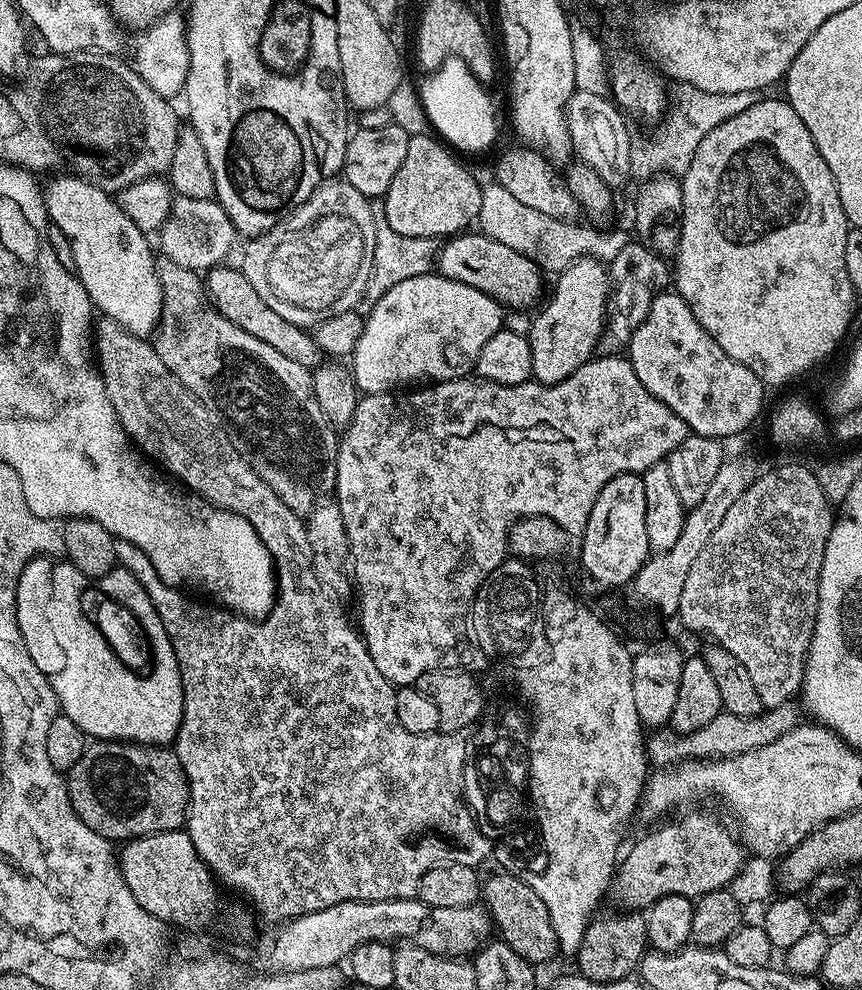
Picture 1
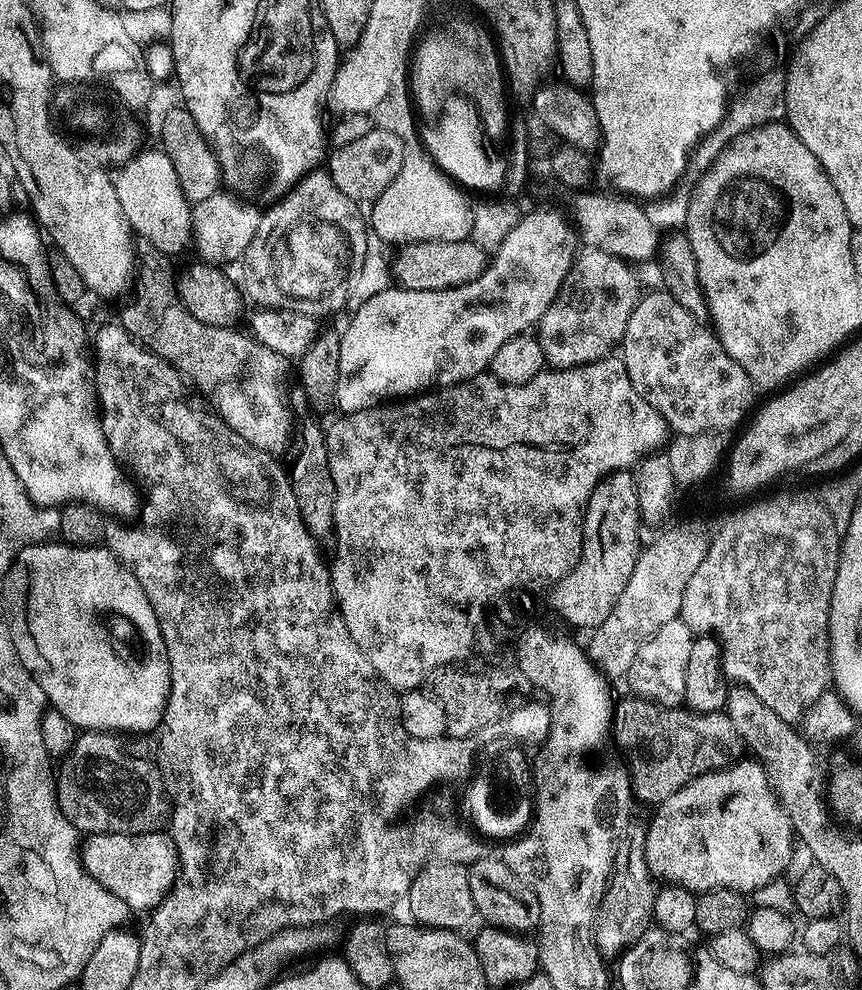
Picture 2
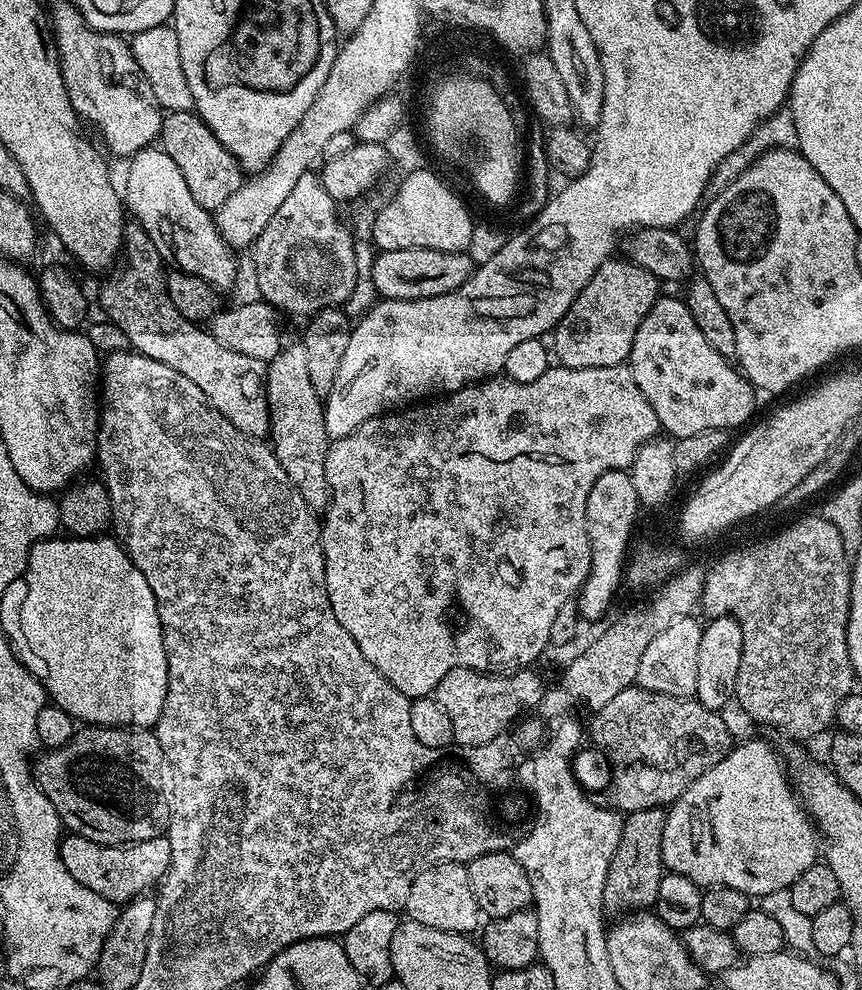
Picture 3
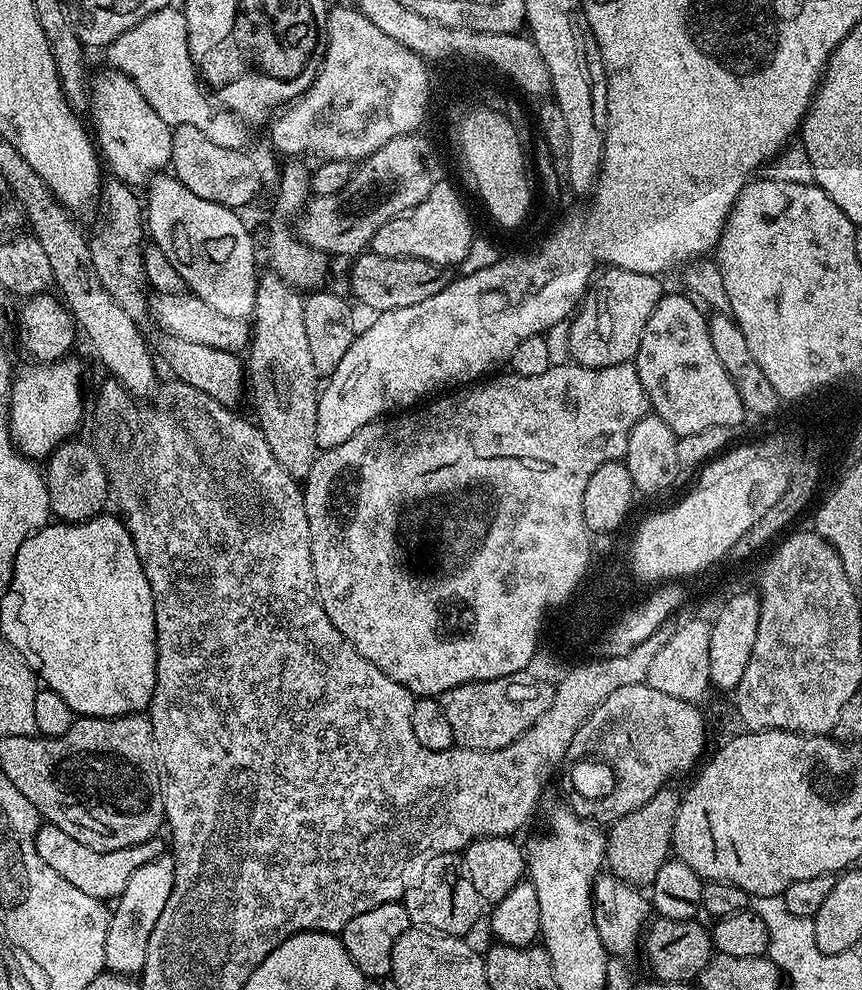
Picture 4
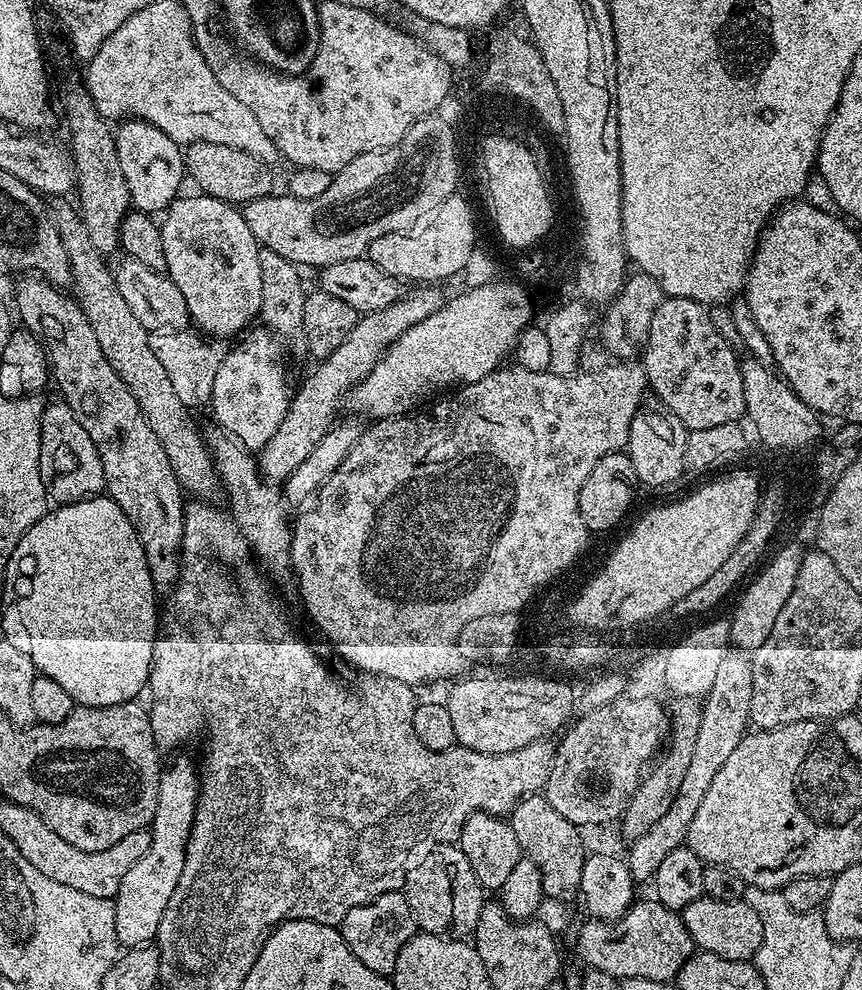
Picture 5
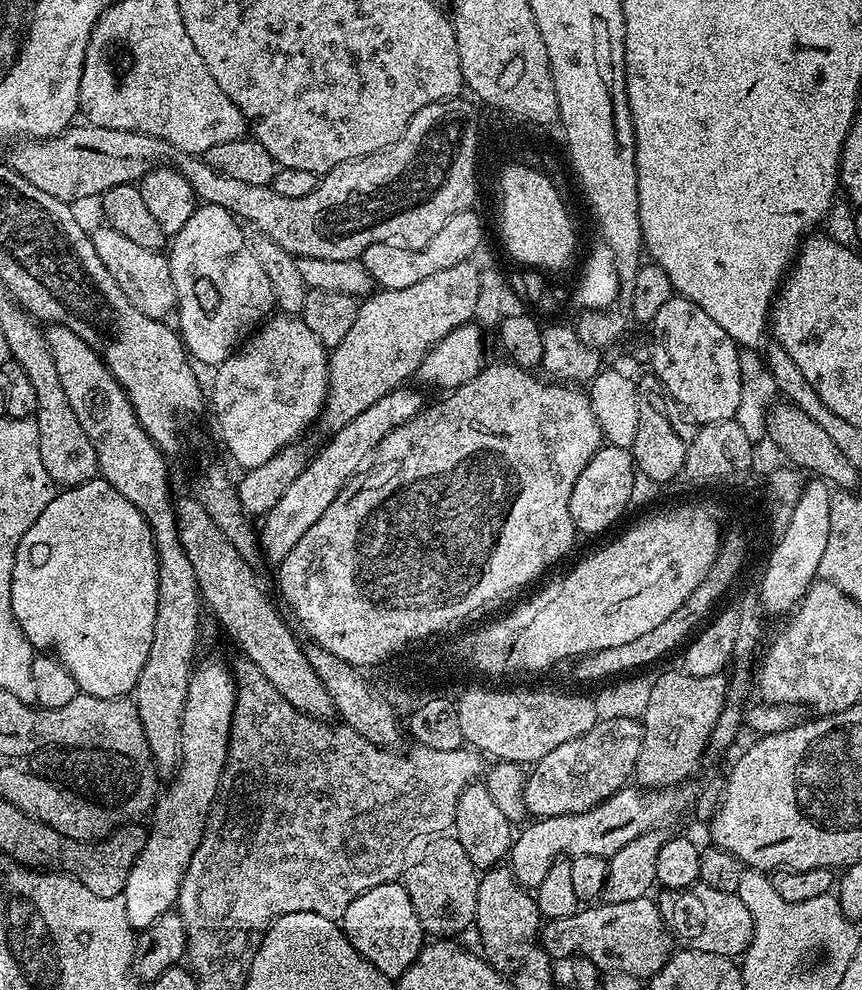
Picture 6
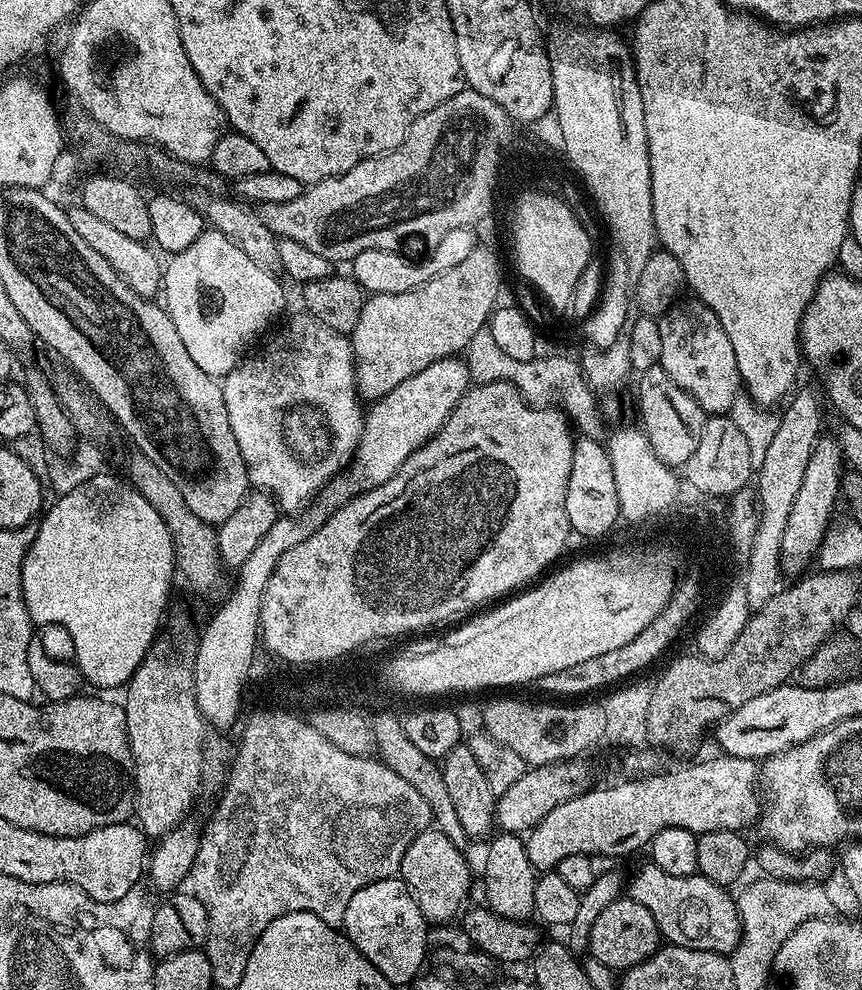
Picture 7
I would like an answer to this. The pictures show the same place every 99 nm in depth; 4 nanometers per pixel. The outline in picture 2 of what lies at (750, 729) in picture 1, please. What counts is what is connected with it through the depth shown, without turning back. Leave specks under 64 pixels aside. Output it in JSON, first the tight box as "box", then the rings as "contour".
{"box":[614,698,745,804],"contour":[[[627,698],[614,710],[614,738],[628,751],[632,790],[637,801],[661,804],[694,778],[728,768],[745,755],[744,739],[723,711],[693,712],[687,707],[661,708],[648,700]]]}

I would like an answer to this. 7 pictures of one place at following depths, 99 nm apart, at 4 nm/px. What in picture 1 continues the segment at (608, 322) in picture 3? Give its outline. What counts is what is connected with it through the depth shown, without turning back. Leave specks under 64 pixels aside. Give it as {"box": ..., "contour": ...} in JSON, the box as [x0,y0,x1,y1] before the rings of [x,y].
{"box":[526,259,610,384],"contour":[[[591,259],[575,261],[559,273],[557,280],[560,281],[548,305],[546,300],[535,313],[537,316],[533,318],[532,325],[526,328],[532,363],[531,379],[537,384],[557,384],[570,378],[574,370],[597,355],[600,335],[606,327],[610,281],[603,263]]]}

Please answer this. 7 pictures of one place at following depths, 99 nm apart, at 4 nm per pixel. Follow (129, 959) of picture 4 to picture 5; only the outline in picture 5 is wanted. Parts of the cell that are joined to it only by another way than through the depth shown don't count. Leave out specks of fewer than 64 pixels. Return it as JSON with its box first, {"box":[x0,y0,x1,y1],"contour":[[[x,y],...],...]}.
{"box":[114,756,200,948],"contour":[[[180,756],[172,764],[172,769],[161,771],[158,786],[158,802],[156,813],[150,825],[152,841],[150,850],[130,866],[126,878],[122,878],[122,886],[118,886],[118,894],[114,897],[116,905],[116,929],[118,942],[125,948],[143,948],[151,945],[158,934],[158,926],[162,922],[162,914],[166,914],[166,906],[170,902],[170,894],[174,894],[174,886],[178,886],[178,878],[182,878],[182,866],[186,862],[186,846],[196,822],[196,803],[200,800],[200,772],[198,764],[188,756]]]}

